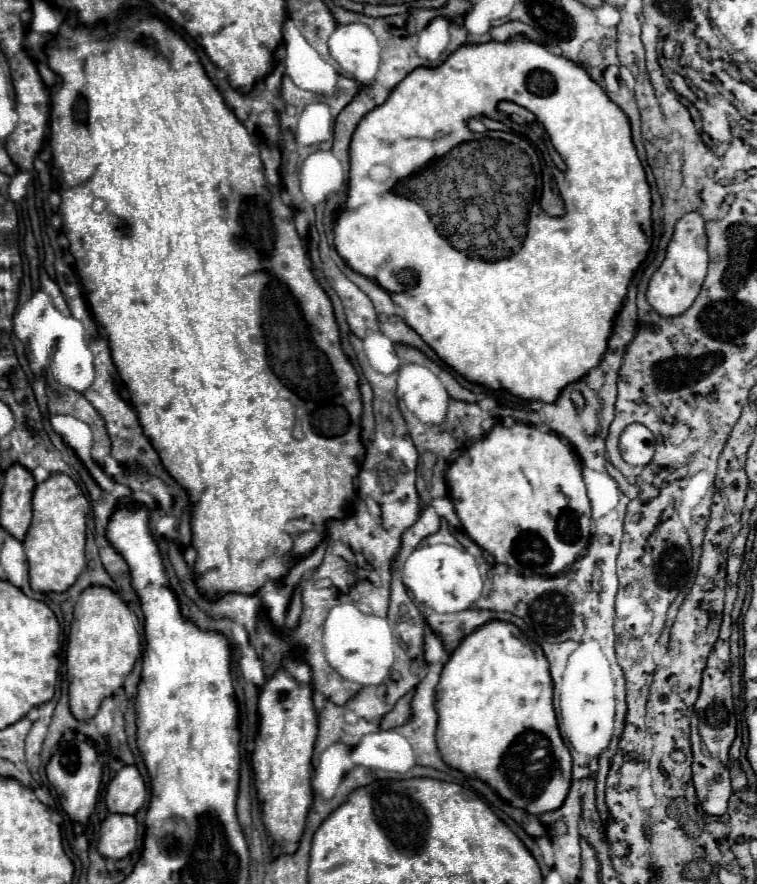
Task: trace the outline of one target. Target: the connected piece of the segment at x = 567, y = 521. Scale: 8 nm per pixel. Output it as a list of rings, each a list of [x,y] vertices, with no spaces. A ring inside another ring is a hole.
[[[496,422],[482,440],[464,446],[462,454],[446,472],[446,484],[454,506],[450,504],[448,496],[434,498],[430,506],[436,510],[436,514],[446,518],[452,526],[462,524],[466,534],[480,548],[492,554],[496,562],[502,562],[524,576],[556,576],[586,548],[592,522],[582,470],[576,456],[554,432],[542,432],[542,428],[520,422],[514,422],[512,426]]]

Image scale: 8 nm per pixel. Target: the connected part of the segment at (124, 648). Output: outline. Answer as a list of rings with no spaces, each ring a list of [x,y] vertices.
[[[90,586],[80,594],[74,606],[74,620],[66,648],[68,668],[68,698],[76,720],[90,720],[96,716],[104,698],[122,688],[126,676],[140,656],[140,638],[136,630],[136,614],[120,600],[116,592],[102,586]]]

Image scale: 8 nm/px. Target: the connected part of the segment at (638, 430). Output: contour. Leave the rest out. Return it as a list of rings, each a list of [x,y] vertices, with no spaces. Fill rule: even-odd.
[[[634,422],[624,428],[618,448],[628,464],[646,466],[654,456],[654,436],[644,424]]]

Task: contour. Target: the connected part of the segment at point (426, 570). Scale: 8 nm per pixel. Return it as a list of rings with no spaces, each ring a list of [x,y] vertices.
[[[444,544],[416,548],[404,564],[402,582],[418,602],[434,608],[436,612],[462,612],[482,594],[482,576],[474,556],[466,550]]]

